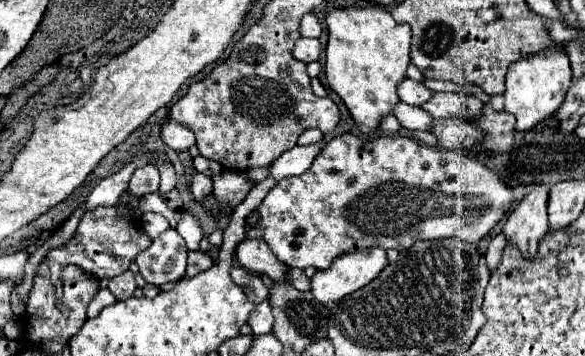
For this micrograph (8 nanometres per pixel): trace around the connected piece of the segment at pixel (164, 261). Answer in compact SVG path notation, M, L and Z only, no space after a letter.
M169 228L137 256L137 266L147 284L173 284L185 276L187 248L177 230Z

